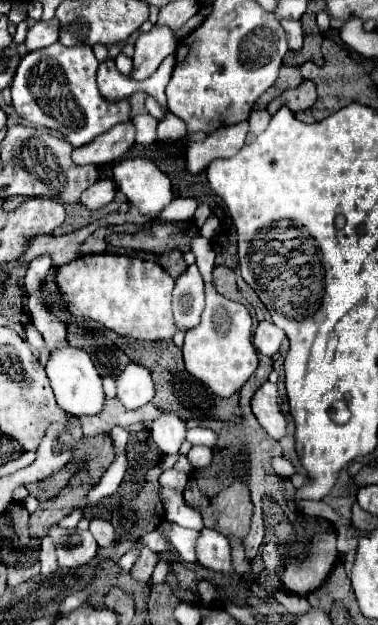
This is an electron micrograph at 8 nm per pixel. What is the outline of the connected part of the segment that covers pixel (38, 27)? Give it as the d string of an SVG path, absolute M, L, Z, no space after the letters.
M56 18L48 20L48 22L36 22L26 36L26 46L28 50L38 50L44 46L50 46L52 42L58 42L60 36L60 24Z

